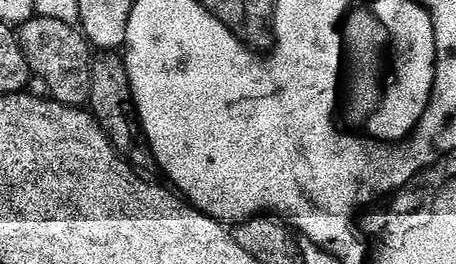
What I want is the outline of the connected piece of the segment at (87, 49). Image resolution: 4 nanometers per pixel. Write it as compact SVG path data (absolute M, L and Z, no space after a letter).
M35 16L19 25L16 35L29 71L44 80L53 101L77 108L88 102L92 48L79 29L58 20Z

